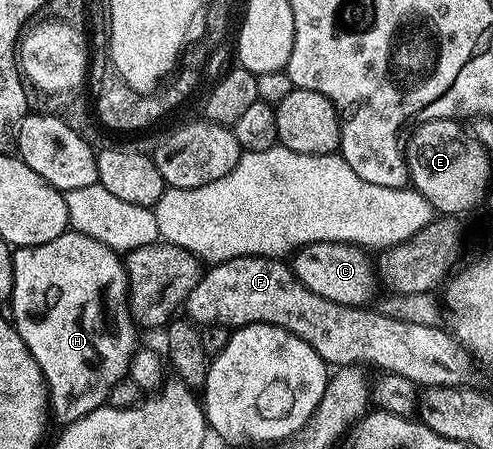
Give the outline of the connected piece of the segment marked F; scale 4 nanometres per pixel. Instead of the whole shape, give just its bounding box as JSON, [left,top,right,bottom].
[185,256,473,388]

